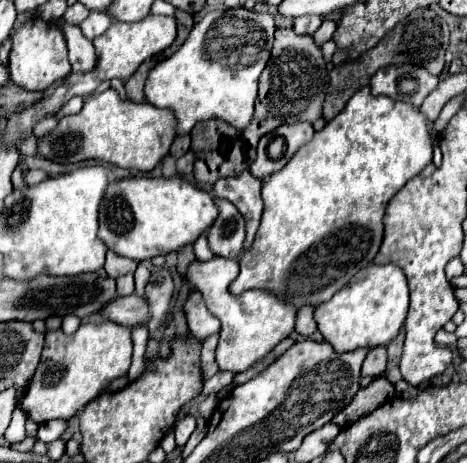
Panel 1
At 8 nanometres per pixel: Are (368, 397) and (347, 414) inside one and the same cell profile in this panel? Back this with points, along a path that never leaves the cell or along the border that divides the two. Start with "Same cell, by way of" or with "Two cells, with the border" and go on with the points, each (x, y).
Same cell, by way of (358, 406)

